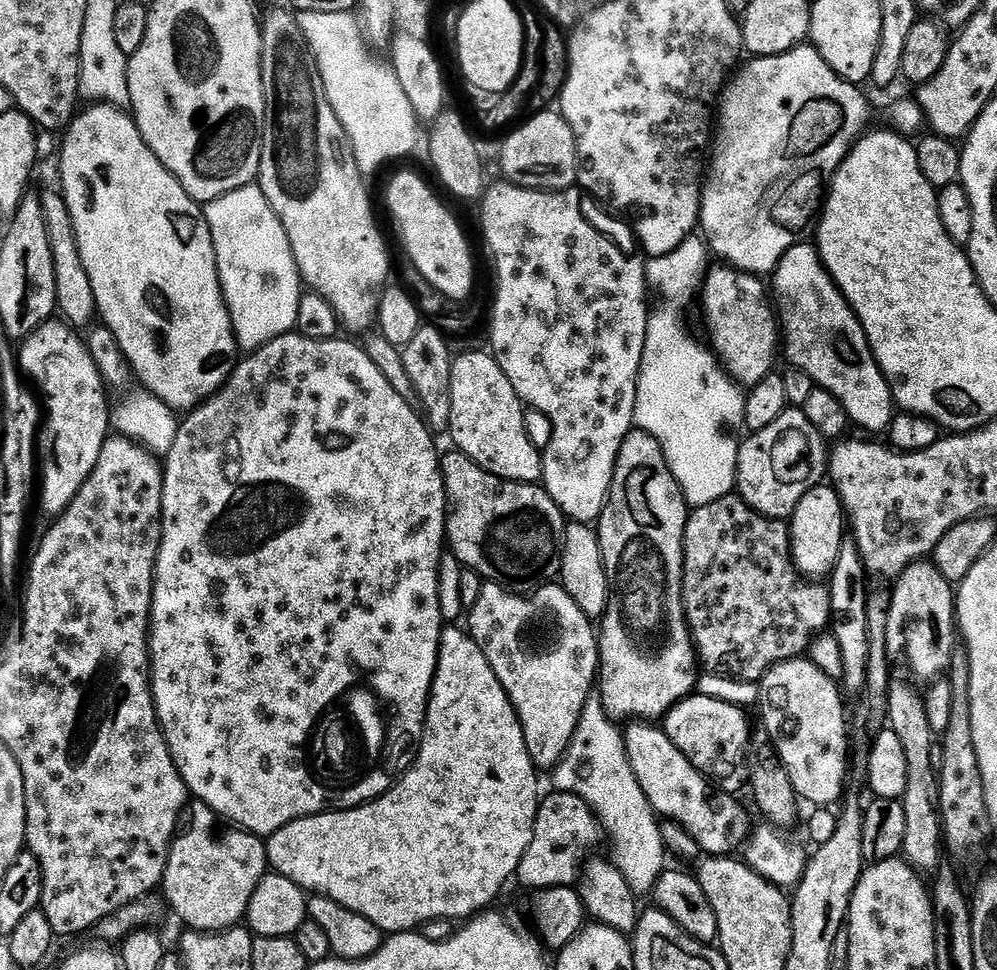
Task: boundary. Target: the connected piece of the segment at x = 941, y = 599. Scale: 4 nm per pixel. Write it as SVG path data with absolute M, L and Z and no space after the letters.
M932 562L913 565L899 577L896 586L892 608L890 606L887 609L887 647L892 650L904 648L909 670L920 680L932 680L935 676L942 675L956 656L956 640L958 644L956 592L953 585Z

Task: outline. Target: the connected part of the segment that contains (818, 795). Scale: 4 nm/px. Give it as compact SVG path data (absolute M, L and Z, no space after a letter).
M793 658L772 667L758 688L763 727L772 736L797 797L809 800L812 806L839 805L848 780L848 736L850 740L841 685L818 670L811 659Z

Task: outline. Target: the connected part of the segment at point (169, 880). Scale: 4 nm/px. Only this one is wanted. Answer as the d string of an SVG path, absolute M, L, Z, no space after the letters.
M208 804L193 805L192 825L173 839L168 852L162 893L189 929L223 932L247 917L250 898L270 868L268 845L251 832L229 826Z

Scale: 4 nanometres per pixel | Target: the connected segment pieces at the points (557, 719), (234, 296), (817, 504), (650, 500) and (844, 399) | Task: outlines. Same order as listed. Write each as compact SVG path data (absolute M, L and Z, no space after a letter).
M485 583L478 602L467 613L466 621L471 635L486 654L500 685L516 708L516 716L524 728L528 753L537 769L552 770L568 751L582 718L582 710L593 695L592 683L595 685L598 680L601 645L596 644L593 621L563 587L539 588L531 594L517 594L502 584Z
M255 183L242 186L222 198L211 200L204 208L204 217L212 231L216 265L220 271L220 289L224 291L224 301L228 304L237 345L245 353L251 354L274 338L287 336L296 328L302 295L302 277L284 223L276 216L276 211L270 206L264 191Z
M831 486L811 488L790 517L792 559L796 562L797 573L804 578L831 577L846 543L844 532L846 536L846 513L836 489Z
M633 430L622 442L620 457L616 463L616 477L612 480L610 503L604 510L603 516L598 521L598 535L600 537L600 552L604 555L604 571L608 573L611 583L620 591L624 599L624 616L640 632L648 635L648 640L627 640L620 642L620 709L615 715L620 718L663 718L668 711L681 700L693 695L696 684L696 668L698 669L698 657L692 643L692 634L688 630L688 620L684 616L684 531L690 508L684 499L684 493L680 491L680 483L674 478L670 466L664 460L662 446L649 432Z
M807 242L796 244L780 259L780 264L771 280L774 300L778 305L778 320L782 325L782 352L783 355L784 352L788 355L788 360L792 363L789 365L793 369L810 374L813 385L825 388L827 392L834 394L834 398L838 398L838 402L846 406L848 419L855 427L857 424L868 432L887 433L894 417L892 386L888 382L888 377L880 371L880 363L876 361L876 355L872 352L868 335L865 334L864 327L860 325L860 320L852 311L852 306L844 293L828 273L817 245Z

